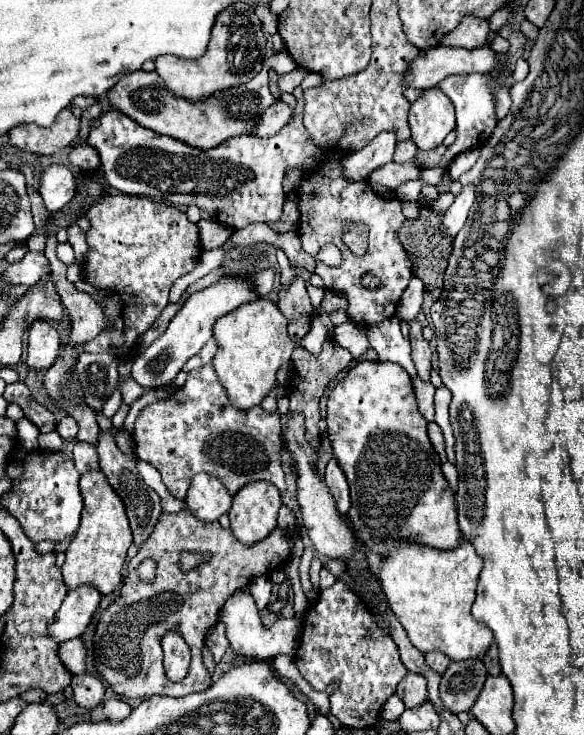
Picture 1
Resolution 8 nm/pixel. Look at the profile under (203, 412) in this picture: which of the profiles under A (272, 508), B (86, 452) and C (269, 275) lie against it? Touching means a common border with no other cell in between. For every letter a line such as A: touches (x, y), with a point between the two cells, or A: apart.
A: touches (260, 480)
B: apart
C: apart

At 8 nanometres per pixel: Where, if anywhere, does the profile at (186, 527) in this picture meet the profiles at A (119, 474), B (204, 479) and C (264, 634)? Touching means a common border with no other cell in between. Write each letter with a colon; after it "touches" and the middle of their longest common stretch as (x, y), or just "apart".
A: touches (152, 530)
B: touches (199, 518)
C: touches (227, 599)

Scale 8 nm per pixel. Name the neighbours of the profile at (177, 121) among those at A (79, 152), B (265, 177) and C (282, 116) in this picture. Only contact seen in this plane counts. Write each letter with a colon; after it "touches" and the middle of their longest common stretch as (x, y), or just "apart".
A: apart
B: touches (172, 136)
C: touches (259, 116)

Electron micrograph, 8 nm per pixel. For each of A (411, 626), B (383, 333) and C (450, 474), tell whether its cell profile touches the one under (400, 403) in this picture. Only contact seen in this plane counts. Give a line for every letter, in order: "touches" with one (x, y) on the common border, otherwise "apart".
A: touches (423, 545)
B: touches (397, 364)
C: touches (446, 479)

